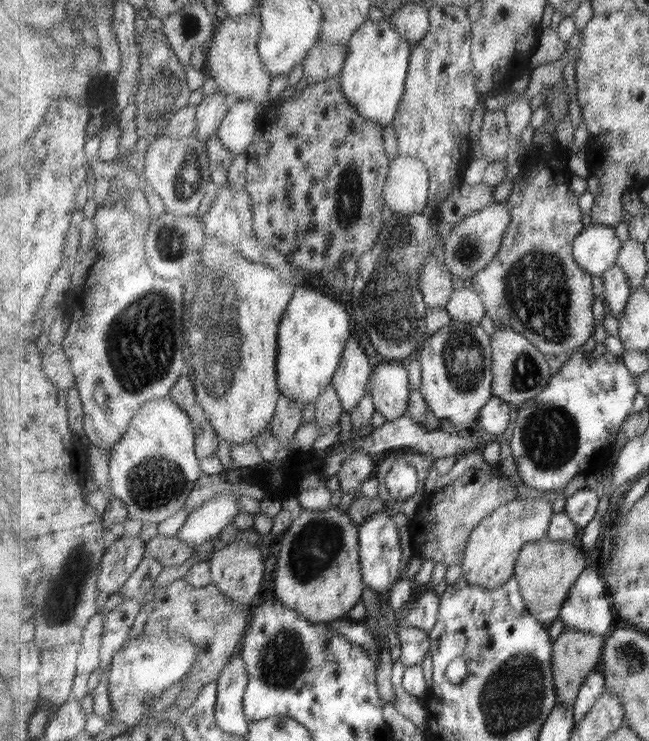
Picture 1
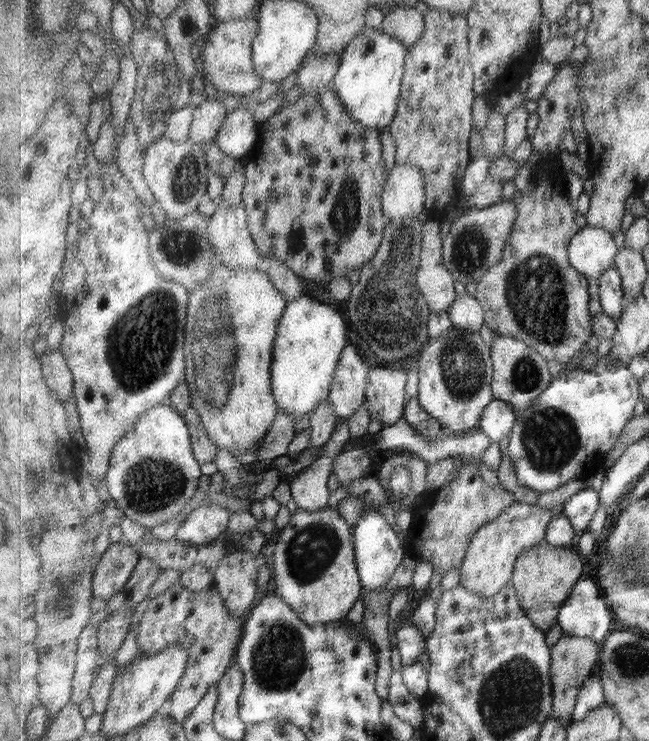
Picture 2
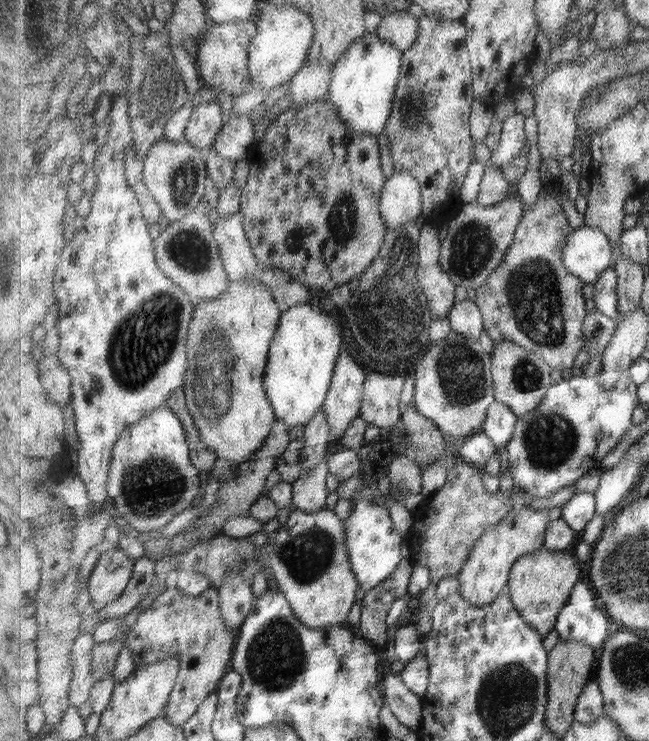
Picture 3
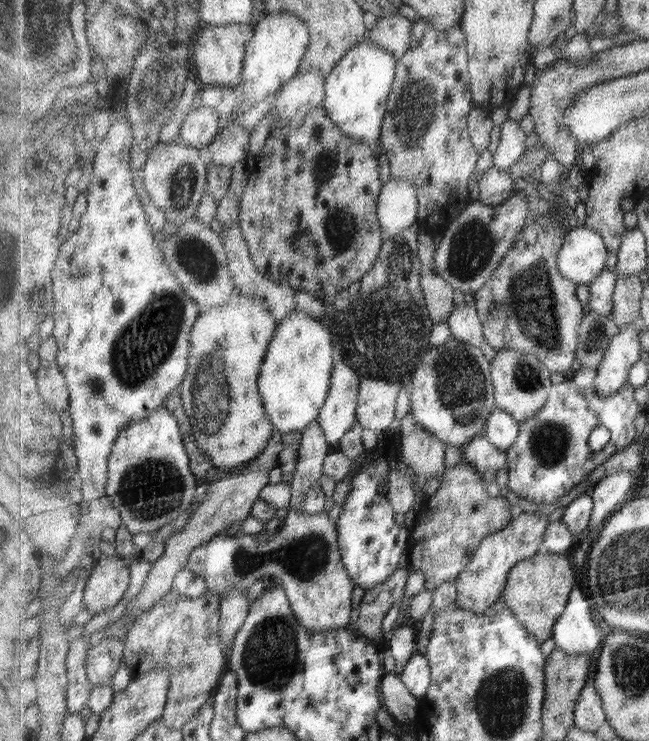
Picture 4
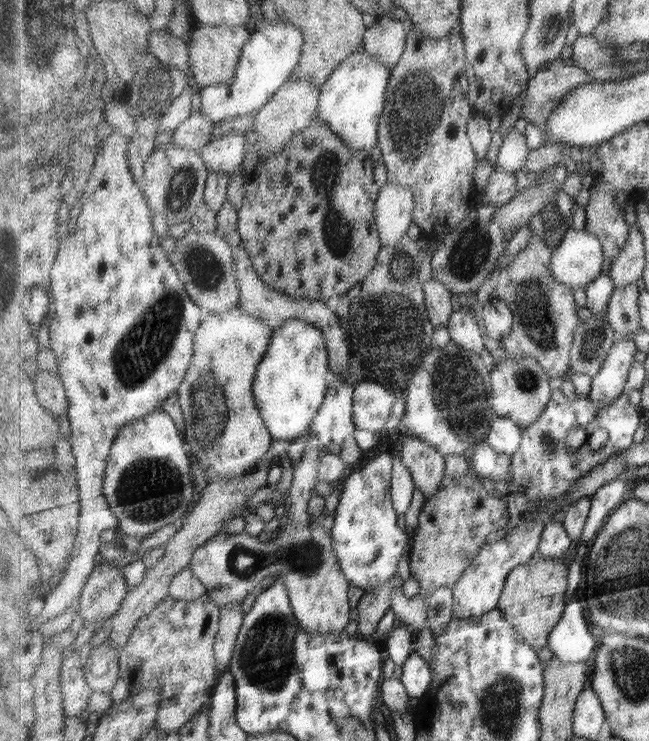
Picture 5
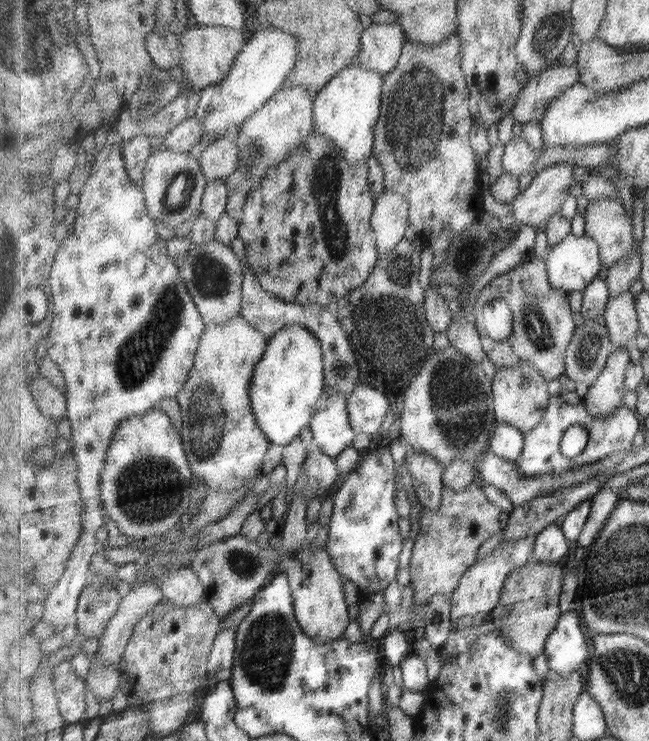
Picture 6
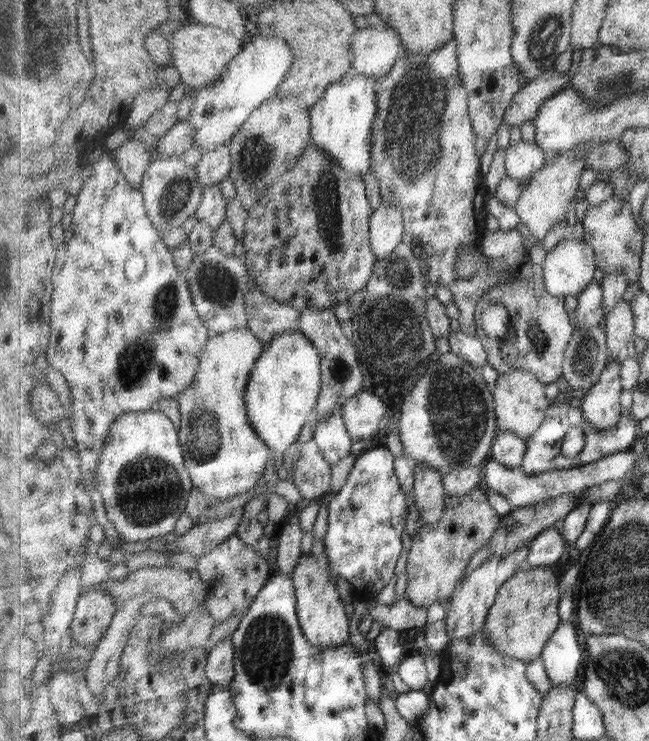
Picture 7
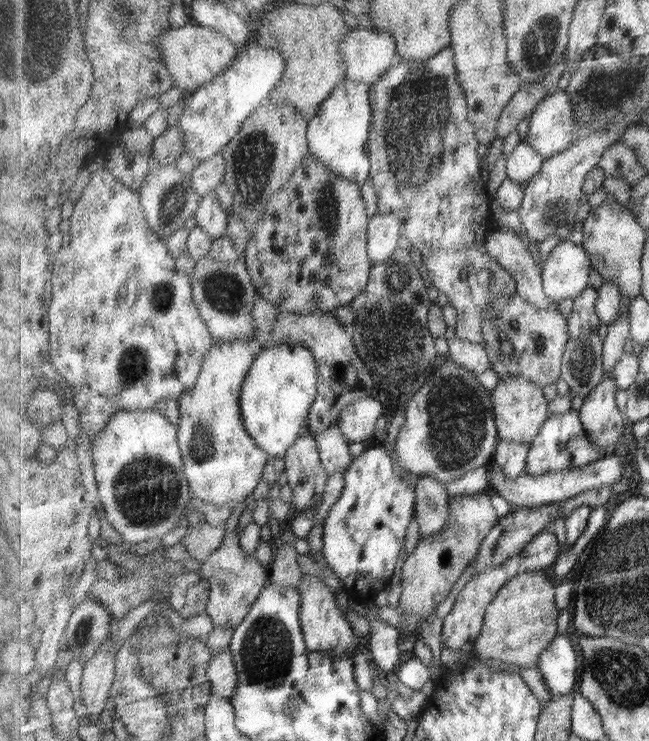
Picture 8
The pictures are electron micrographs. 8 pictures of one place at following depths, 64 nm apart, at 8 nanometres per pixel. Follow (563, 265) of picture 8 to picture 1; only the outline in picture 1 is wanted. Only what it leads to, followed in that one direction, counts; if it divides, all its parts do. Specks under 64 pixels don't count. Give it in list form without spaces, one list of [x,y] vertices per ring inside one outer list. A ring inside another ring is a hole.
[[[590,224],[574,240],[573,256],[591,276],[603,276],[616,264],[620,250],[621,240],[613,227]]]

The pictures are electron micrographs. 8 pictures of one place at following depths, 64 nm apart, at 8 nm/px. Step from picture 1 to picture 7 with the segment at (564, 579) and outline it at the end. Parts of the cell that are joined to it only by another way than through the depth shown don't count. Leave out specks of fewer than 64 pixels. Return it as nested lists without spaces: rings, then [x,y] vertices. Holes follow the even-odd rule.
[[[533,566],[529,570],[521,570],[512,576],[498,592],[495,604],[490,608],[484,626],[486,640],[500,650],[504,656],[517,660],[531,660],[541,657],[548,642],[562,623],[559,605],[562,597],[559,592],[561,575],[554,566]]]

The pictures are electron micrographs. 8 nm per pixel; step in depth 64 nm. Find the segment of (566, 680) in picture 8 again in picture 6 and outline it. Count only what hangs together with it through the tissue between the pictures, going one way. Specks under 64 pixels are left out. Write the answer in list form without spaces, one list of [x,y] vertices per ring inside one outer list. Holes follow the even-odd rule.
[[[575,604],[571,610],[562,613],[556,630],[549,635],[544,654],[548,668],[556,670],[561,677],[589,662],[591,646],[585,638],[580,606]]]

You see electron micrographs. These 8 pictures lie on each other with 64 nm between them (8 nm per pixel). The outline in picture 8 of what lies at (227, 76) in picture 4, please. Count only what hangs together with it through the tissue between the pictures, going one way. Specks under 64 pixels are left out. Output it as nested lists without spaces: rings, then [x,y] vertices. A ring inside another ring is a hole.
[[[193,24],[169,28],[161,36],[160,44],[163,50],[162,60],[171,73],[174,86],[184,95],[183,99],[227,71],[241,52],[220,30]]]

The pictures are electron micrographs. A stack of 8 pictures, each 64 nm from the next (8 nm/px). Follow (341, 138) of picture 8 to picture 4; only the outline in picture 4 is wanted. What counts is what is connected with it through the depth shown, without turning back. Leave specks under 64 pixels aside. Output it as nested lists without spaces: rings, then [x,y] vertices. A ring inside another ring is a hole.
[[[367,35],[361,44],[349,50],[340,64],[325,78],[326,93],[322,106],[328,110],[331,120],[345,136],[359,142],[368,142],[373,147],[379,142],[398,62],[395,55],[376,46]]]

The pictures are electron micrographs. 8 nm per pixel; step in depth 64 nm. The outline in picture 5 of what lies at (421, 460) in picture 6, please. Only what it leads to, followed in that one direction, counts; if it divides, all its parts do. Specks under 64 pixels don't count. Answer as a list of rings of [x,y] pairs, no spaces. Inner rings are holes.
[[[409,433],[404,434],[402,457],[425,501],[433,498],[445,481],[446,457]]]

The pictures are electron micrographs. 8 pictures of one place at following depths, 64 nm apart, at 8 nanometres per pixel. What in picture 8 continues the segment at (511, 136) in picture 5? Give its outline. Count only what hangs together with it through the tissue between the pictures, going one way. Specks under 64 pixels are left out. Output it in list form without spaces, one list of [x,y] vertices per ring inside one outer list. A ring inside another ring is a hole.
[[[523,141],[513,149],[506,160],[508,178],[525,184],[541,170],[545,161],[542,154]]]

